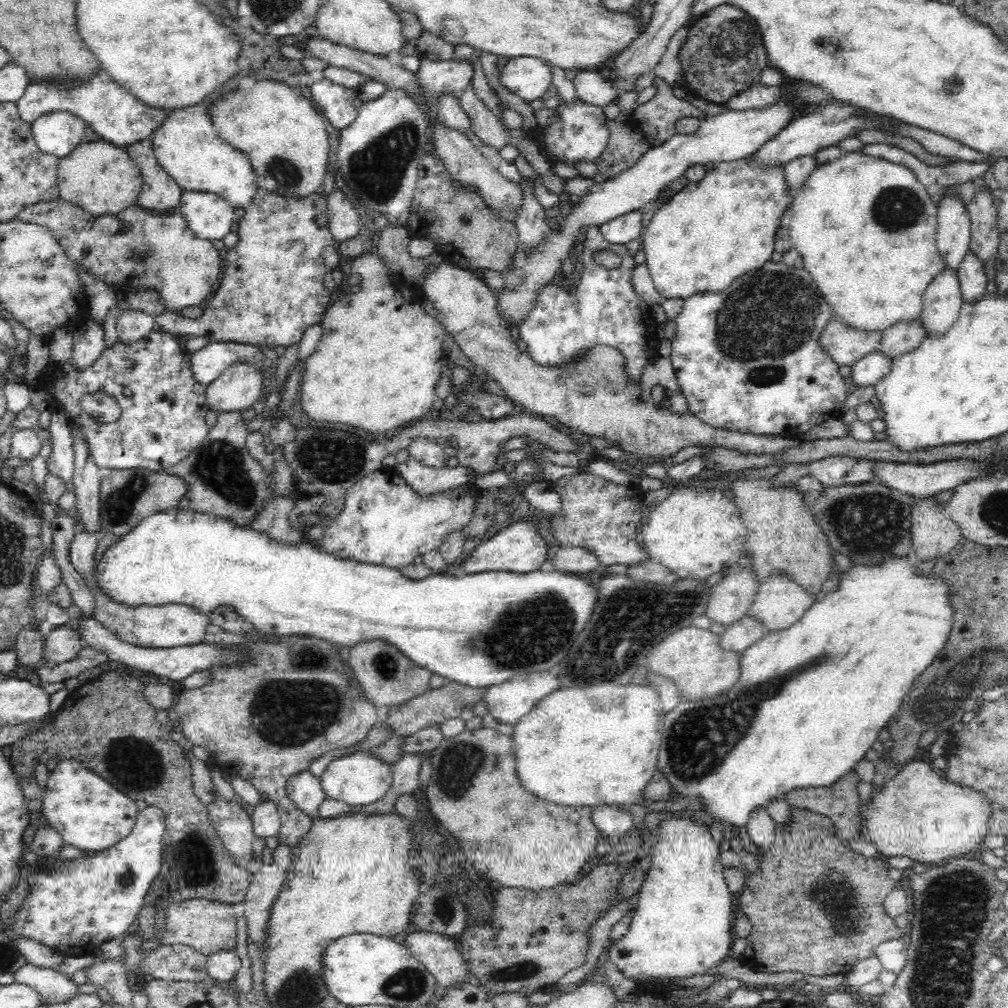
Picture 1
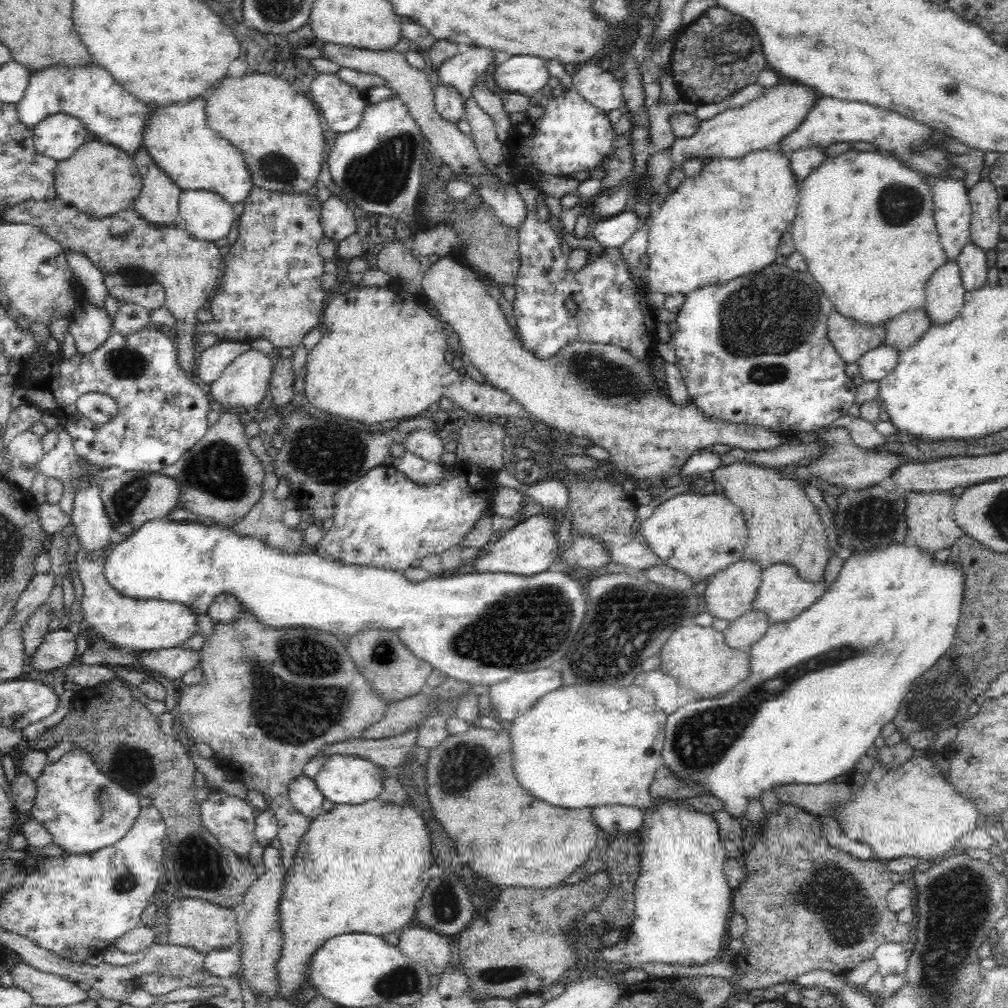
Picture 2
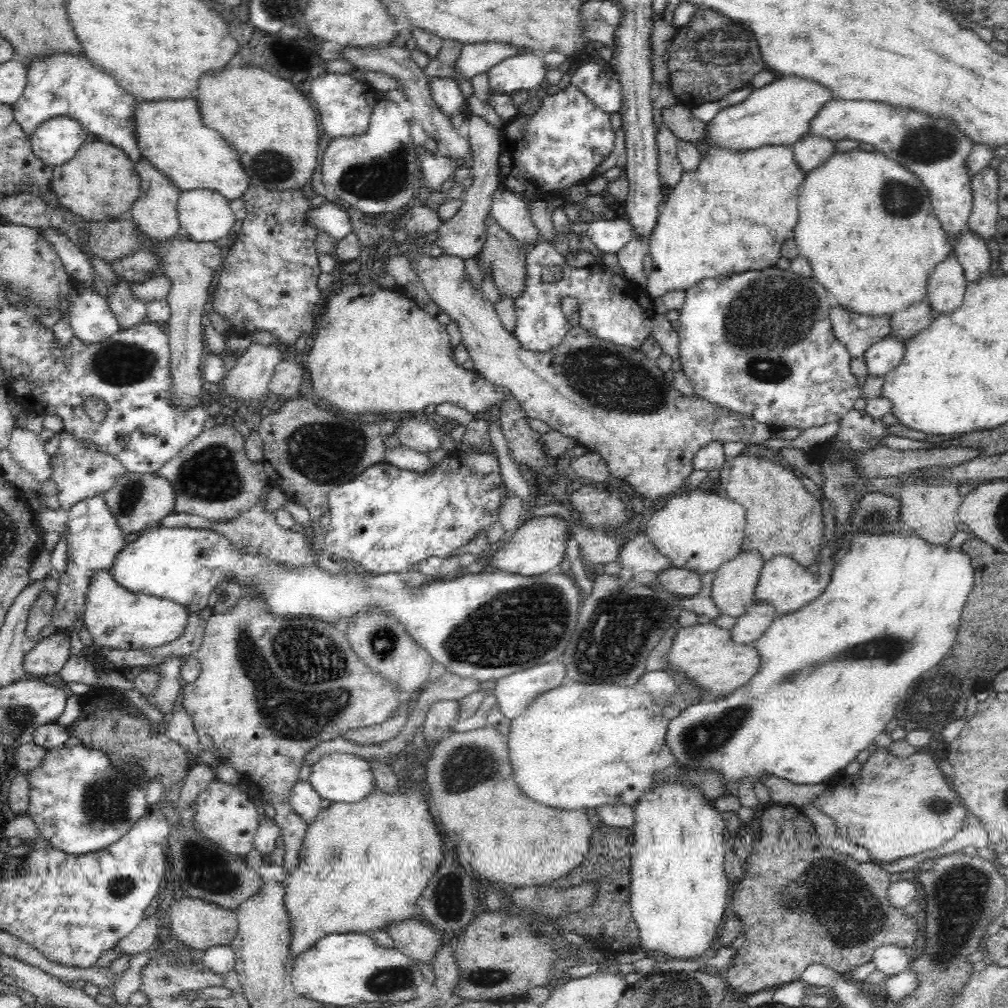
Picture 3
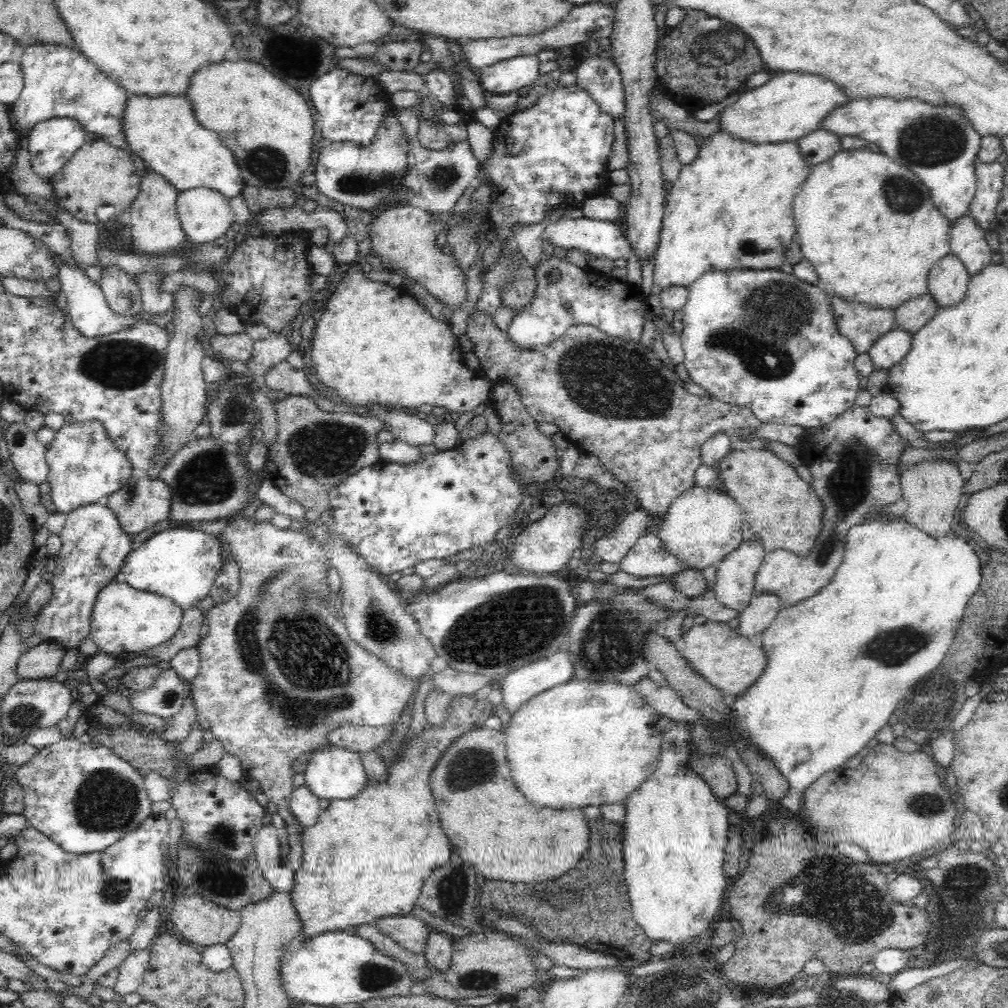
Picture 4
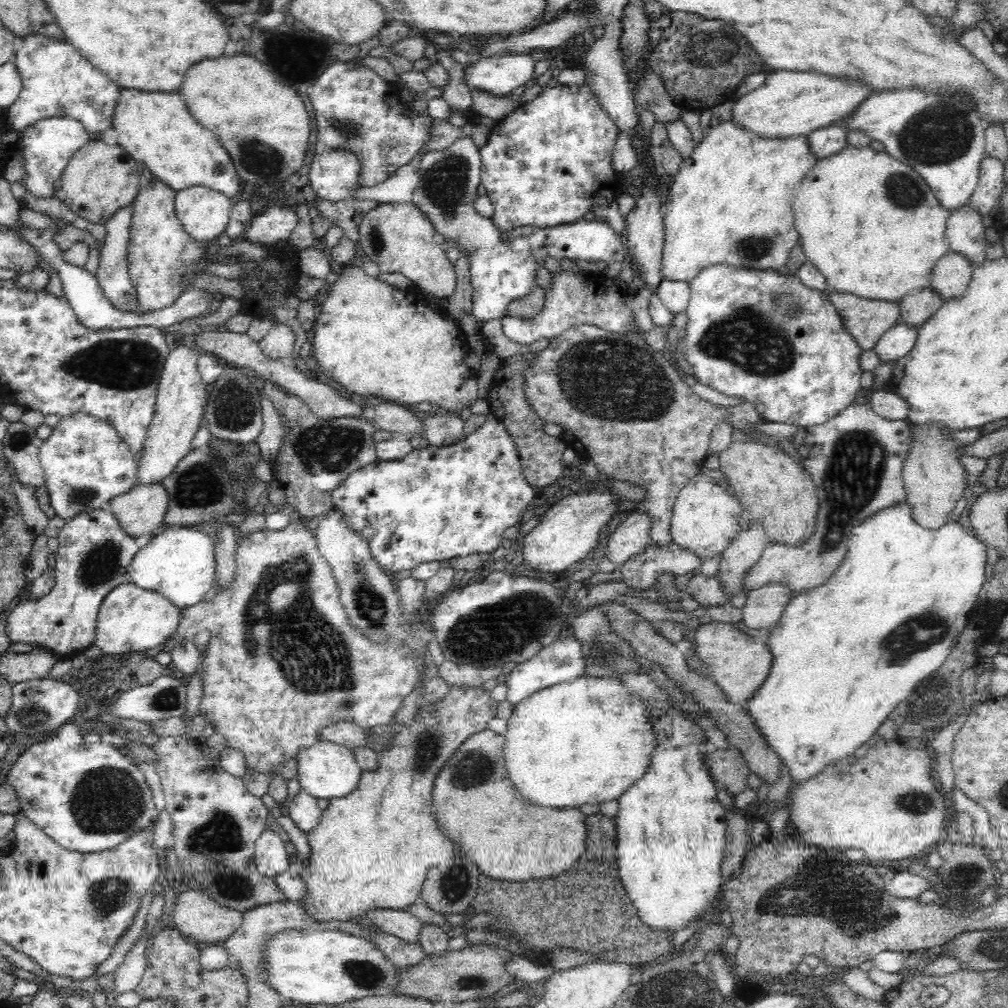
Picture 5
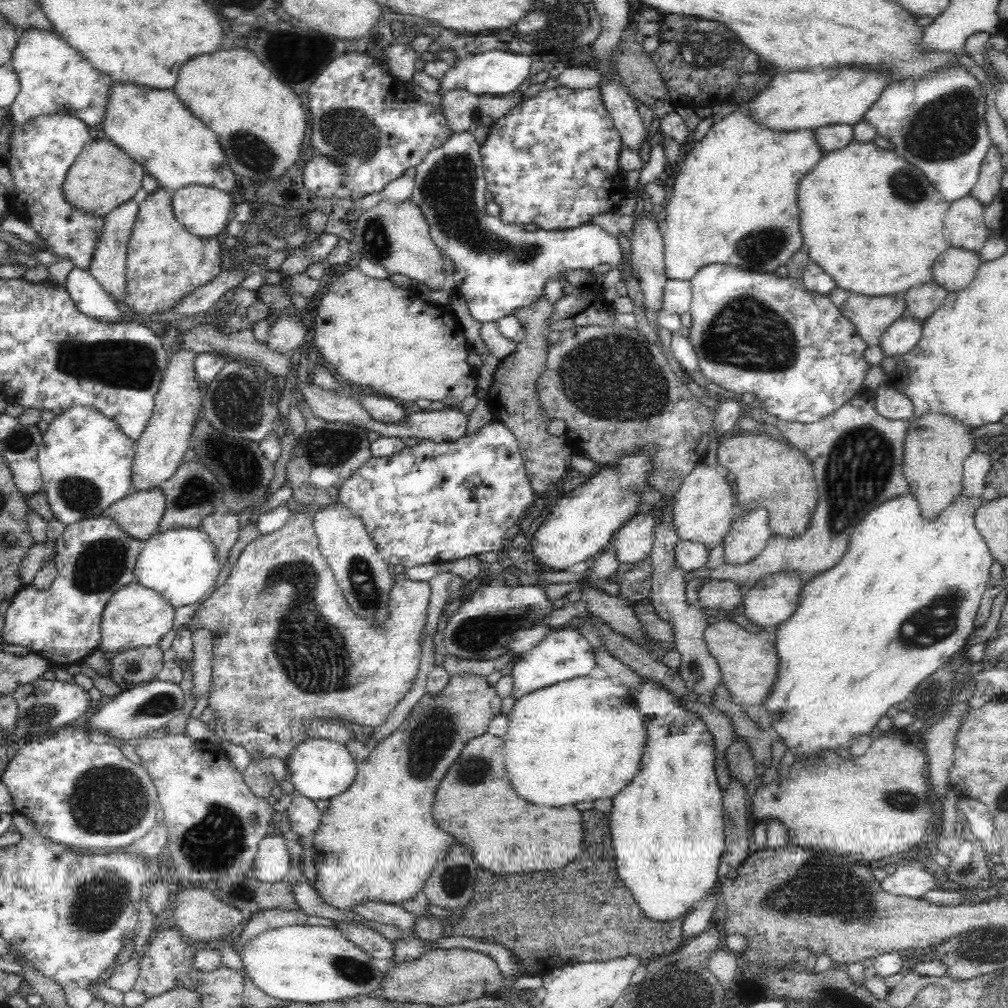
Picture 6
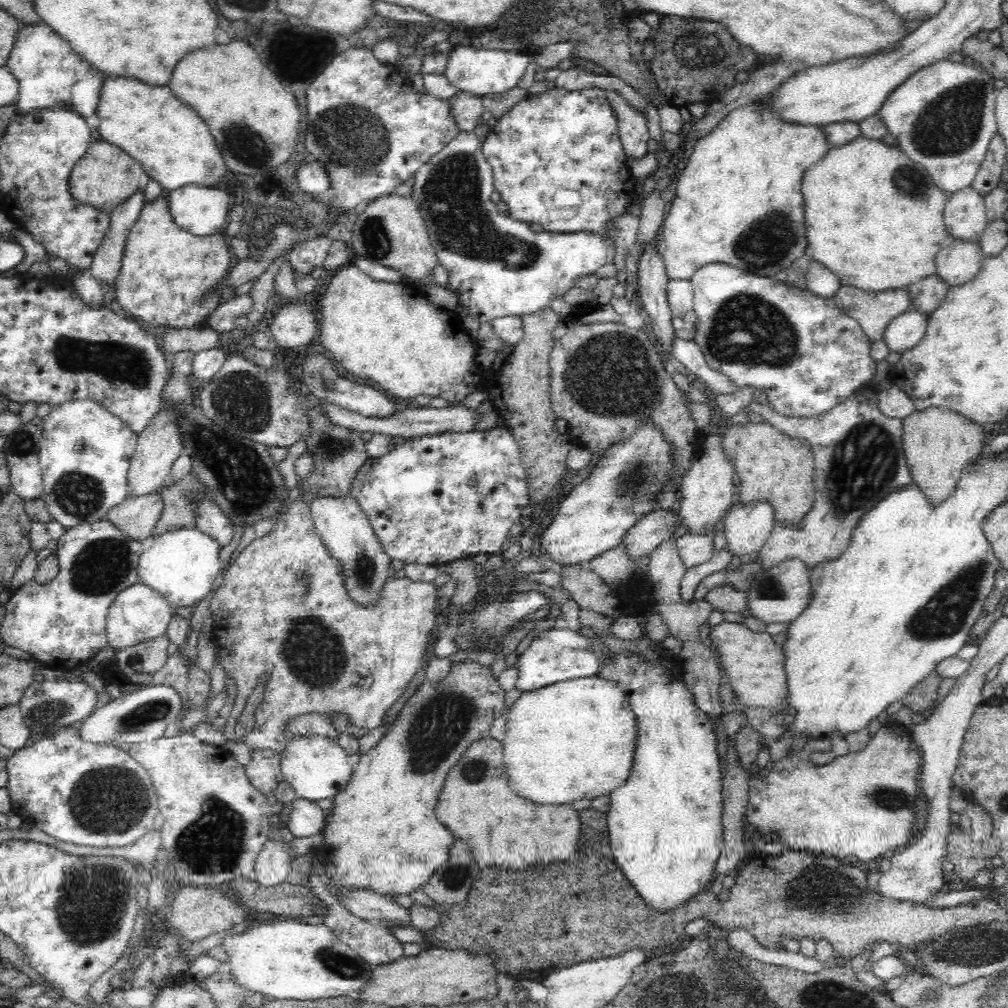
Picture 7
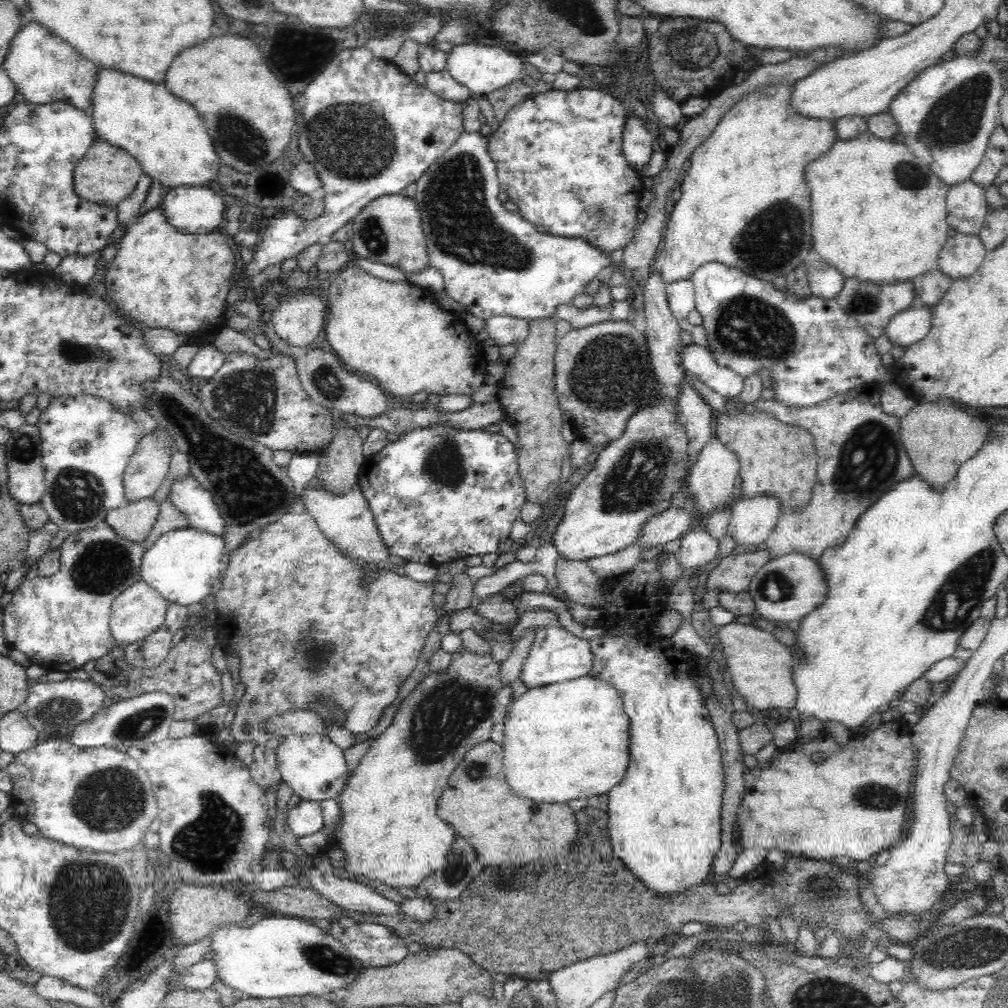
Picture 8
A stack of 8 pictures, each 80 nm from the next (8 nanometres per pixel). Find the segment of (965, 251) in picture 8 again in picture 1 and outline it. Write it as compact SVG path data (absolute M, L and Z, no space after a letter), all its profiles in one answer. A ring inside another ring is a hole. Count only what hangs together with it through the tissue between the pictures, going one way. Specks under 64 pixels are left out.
M945 269L932 280L932 284L922 296L919 321L925 329L926 338L940 338L950 332L950 327L961 312L963 299L957 274Z

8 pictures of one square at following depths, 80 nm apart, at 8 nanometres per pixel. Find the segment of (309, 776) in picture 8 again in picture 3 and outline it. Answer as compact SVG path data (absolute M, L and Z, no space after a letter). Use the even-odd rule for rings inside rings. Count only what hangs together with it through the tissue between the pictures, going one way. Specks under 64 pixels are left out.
M334 752L313 767L309 782L323 800L357 803L376 788L372 764L361 756Z

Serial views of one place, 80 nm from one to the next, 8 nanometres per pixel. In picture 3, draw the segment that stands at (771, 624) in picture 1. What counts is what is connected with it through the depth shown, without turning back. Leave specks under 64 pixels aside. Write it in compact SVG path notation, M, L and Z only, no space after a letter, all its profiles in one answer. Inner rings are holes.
M832 544L832 548L822 546L822 552L820 552L817 562L814 562L809 569L786 555L778 555L776 558L764 561L755 590L754 602L766 602L768 605L774 606L776 617L793 613L800 607L806 606L818 598L829 585L832 568L834 568L834 560L830 556L832 552L834 552L834 544Z

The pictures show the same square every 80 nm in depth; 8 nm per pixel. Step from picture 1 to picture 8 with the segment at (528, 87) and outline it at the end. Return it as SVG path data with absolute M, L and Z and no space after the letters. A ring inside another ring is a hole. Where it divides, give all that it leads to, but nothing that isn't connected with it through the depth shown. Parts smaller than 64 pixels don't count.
M474 42L459 44L458 46L454 45L454 48L447 53L447 65L445 68L456 82L468 88L473 97L479 97L504 88L508 84L514 84L524 73L524 62L524 55L518 56L508 50L507 47Z

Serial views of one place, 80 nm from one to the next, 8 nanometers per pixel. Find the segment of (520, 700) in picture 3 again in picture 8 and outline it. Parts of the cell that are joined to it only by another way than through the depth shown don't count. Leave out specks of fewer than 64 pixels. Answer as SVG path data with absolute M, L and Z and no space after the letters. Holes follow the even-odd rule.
M546 626L534 633L519 679L526 688L536 688L586 676L594 664L589 640L580 639L563 626Z

